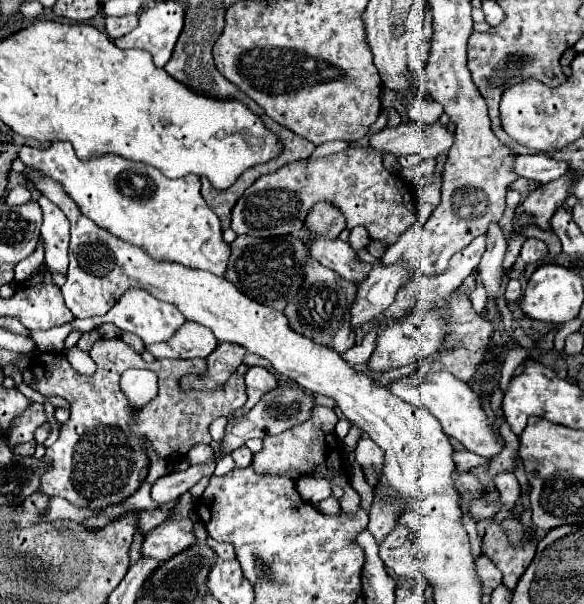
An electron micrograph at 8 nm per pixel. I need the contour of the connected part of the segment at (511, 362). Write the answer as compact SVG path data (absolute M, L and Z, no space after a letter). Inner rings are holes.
M523 347L514 349L507 354L505 363L501 369L501 379L499 384L503 394L505 394L505 391L507 390L514 370L529 356L530 351Z

